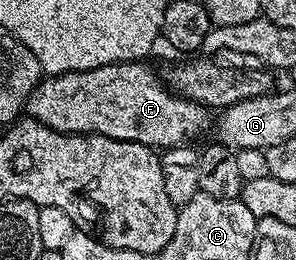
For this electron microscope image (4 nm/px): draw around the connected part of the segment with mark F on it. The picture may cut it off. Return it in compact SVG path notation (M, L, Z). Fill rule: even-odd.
M144 61L116 62L87 72L42 77L25 101L24 113L64 134L98 134L154 148L188 143L209 126L210 111L175 94Z

